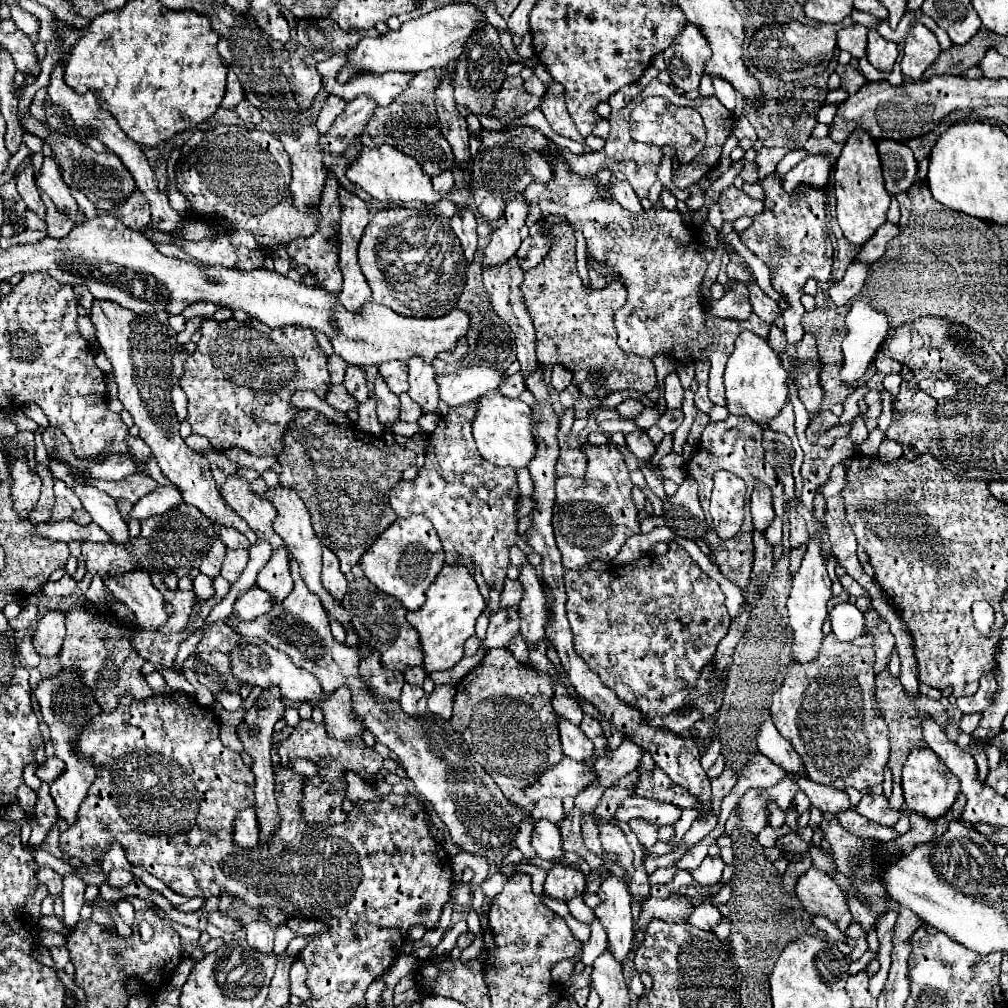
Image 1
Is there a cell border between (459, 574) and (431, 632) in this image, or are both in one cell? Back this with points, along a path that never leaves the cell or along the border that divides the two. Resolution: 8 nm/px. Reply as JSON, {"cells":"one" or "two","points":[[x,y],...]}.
{"cells":"one","points":[[437,618]]}

